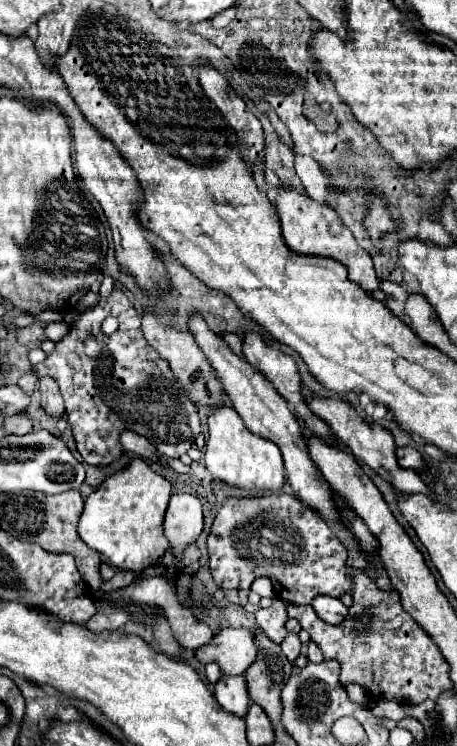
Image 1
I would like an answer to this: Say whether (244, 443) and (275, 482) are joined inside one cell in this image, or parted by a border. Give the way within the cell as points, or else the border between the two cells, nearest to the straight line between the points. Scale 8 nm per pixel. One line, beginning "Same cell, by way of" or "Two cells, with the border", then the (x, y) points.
Same cell, by way of (249, 454), (253, 464), (267, 478)

